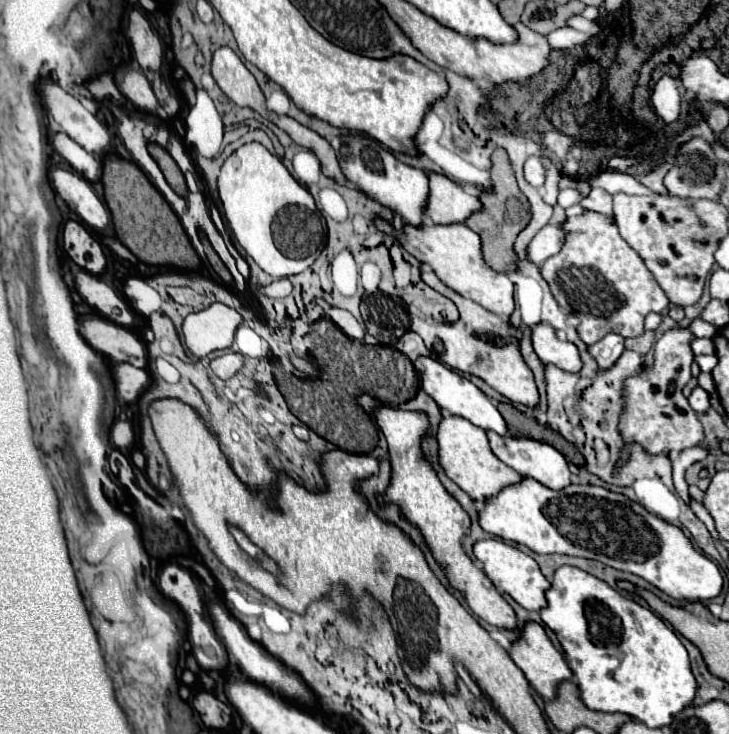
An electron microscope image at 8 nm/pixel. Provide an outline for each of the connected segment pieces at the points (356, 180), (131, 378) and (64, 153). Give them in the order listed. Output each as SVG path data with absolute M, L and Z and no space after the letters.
M364 134L338 136L330 144L334 146L342 174L346 176L350 184L354 184L368 198L390 208L396 216L402 218L404 224L422 226L426 204L428 204L428 194L430 194L428 174L424 170L406 166L404 162L394 158L394 154L388 148L384 148L380 142Z
M124 362L114 364L114 378L116 378L116 392L122 402L136 402L152 382L148 370L140 370Z
M54 134L52 136L52 146L56 148L56 152L80 174L84 176L88 182L100 182L102 176L102 164L96 156L88 154L82 146L78 146L72 138L68 138L66 134Z

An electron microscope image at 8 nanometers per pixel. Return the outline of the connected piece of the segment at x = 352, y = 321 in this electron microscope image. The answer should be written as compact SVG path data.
M318 300L318 304L328 312L328 316L344 330L344 334L348 334L352 340L360 340L360 342L364 342L364 336L366 336L366 330L364 330L364 326L350 314L350 312L346 312L346 310L340 310L340 308L330 308L330 306L326 306L326 302L324 300Z

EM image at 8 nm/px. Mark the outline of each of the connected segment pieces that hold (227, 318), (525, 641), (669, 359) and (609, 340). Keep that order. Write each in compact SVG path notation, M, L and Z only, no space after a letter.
M212 304L202 312L188 314L182 326L186 346L196 358L208 356L212 350L230 348L234 332L242 324L242 316L224 304Z
M528 622L526 628L522 630L522 636L518 642L512 644L510 650L512 660L518 664L518 668L524 672L524 676L528 678L528 682L532 684L532 688L544 698L544 700L552 700L556 698L556 686L564 680L572 678L572 670L568 666L568 662L564 660L564 656L554 648L554 644L550 642L550 638L546 636L544 628L536 622Z
M674 326L668 330L654 348L654 364L650 370L642 368L640 374L626 378L622 388L622 414L618 432L624 440L624 448L620 450L620 460L616 464L616 470L628 462L630 448L634 444L642 446L648 454L670 454L672 450L682 452L686 448L694 448L704 440L704 428L696 416L696 412L690 408L688 398L682 394L684 386L692 378L690 368L694 360L694 352L690 348L690 342L696 336L690 332L688 326Z
M606 334L600 342L590 346L590 352L598 360L600 368L610 368L620 358L620 354L624 352L624 336Z

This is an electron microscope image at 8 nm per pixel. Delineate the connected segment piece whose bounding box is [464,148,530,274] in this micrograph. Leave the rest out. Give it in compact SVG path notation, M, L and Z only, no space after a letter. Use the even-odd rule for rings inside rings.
M496 148L492 154L492 178L496 182L494 190L480 198L484 204L484 210L470 216L464 224L482 236L482 250L484 250L484 258L490 264L490 268L506 274L506 272L518 270L518 256L514 254L514 242L520 230L524 230L530 218L530 212L528 212L528 202L524 194L518 192L516 174L514 174L512 162L504 148Z

